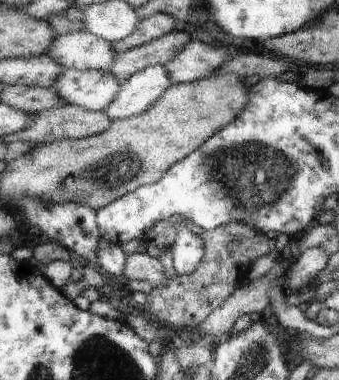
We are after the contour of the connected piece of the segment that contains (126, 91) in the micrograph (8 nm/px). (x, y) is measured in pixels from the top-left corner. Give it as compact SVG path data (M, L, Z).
M167 66L146 67L120 82L120 92L105 109L110 120L141 115L156 104L157 99L169 89L175 81L169 77Z

